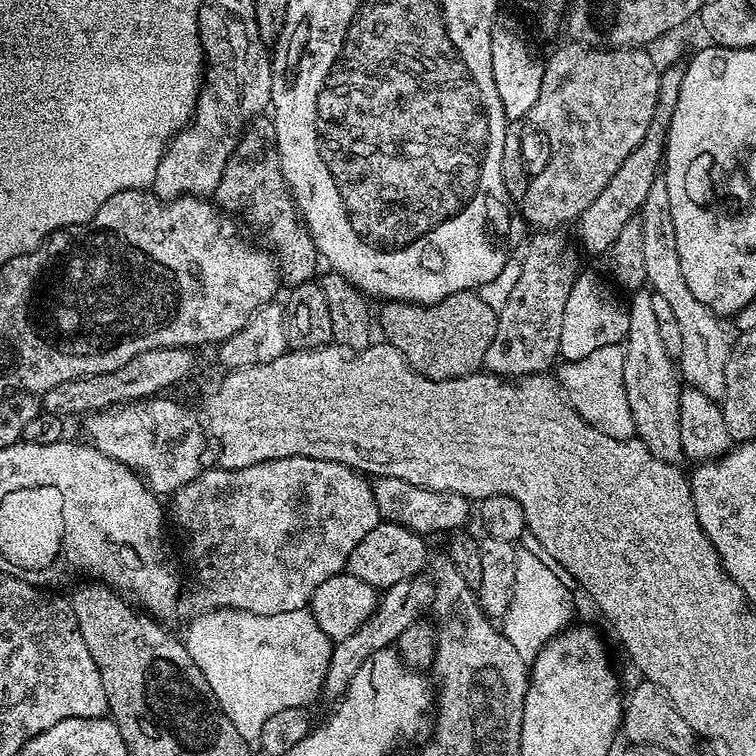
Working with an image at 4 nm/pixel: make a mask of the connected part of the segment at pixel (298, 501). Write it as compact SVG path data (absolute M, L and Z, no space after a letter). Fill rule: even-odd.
M295 456L294 458L267 460L261 464L246 466L245 468L234 468L231 470L225 470L219 466L213 466L213 468L211 468L212 467L209 467L207 470L201 472L198 478L194 478L188 484L184 484L175 492L171 497L172 508L170 504L170 516L171 519L172 516L176 519L176 524L182 531L188 532L188 556L192 559L193 566L196 567L196 580L200 583L200 588L204 591L204 596L209 600L209 605L211 605L212 608L237 608L243 612L249 612L250 614L286 614L290 610L298 610L299 608L307 609L312 599L312 595L314 594L314 590L318 590L318 586L322 586L322 582L326 582L326 578L339 576L345 571L347 559L350 558L350 554L353 553L354 546L358 546L358 542L362 542L362 538L366 538L366 534L370 534L370 530L374 530L374 526L381 523L382 520L382 515L376 505L376 495L373 492L373 485L369 483L361 473L357 472L355 468L348 468L344 464L339 464L333 460L319 460L318 458L302 458L301 456Z

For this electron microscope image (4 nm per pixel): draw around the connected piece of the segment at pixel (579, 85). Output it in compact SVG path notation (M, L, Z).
M567 42L552 57L544 60L544 73L542 74L542 90L538 90L538 102L534 102L530 113L530 121L538 131L544 132L544 136L548 139L548 165L541 170L540 173L533 175L529 179L528 187L523 189L524 196L524 216L530 223L536 227L536 230L556 230L566 224L570 220L572 222L579 221L580 216L586 210L586 206L590 206L590 202L594 202L594 198L598 198L598 194L602 194L602 190L606 190L606 182L610 182L610 178L614 178L618 166L622 166L622 162L626 162L626 158L630 158L630 153L634 151L634 146L638 146L638 142L642 142L642 138L646 138L646 130L650 130L650 118L654 118L654 106L658 106L658 86L660 85L661 69L656 68L656 64L652 61L651 51L645 50L643 47L634 48L609 48L607 46L589 46L583 42Z

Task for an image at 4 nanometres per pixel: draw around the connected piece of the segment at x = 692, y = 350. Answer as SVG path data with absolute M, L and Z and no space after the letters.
M657 178L654 182L654 186L650 186L650 190L646 194L646 202L640 207L638 219L640 222L640 229L642 230L642 254L646 261L646 281L650 285L651 291L655 293L655 295L665 299L670 306L670 310L674 310L674 319L677 320L679 330L682 334L682 354L678 357L679 375L682 377L683 383L687 385L687 387L702 390L702 394L706 394L711 400L719 401L726 390L726 362L732 353L734 340L731 335L728 337L728 332L724 329L725 321L717 316L716 313L712 312L710 306L702 306L702 302L698 302L698 298L694 298L694 293L690 291L690 286L686 286L686 278L682 278L682 262L678 262L678 238L674 238L674 218L670 215L670 190L666 186L666 182L663 178Z

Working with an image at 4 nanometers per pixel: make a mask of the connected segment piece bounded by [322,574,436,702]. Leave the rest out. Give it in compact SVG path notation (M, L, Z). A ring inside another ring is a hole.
M419 574L385 589L381 593L370 618L354 634L348 635L333 645L330 662L325 665L324 686L322 689L322 694L332 700L331 702L343 697L354 674L358 672L366 658L384 648L391 647L403 630L406 630L406 627L410 626L412 621L421 617L422 608L431 607L433 596L436 593L435 583L429 577L428 579L424 577L425 575Z

